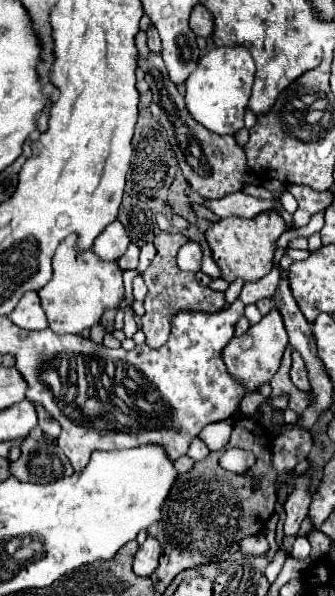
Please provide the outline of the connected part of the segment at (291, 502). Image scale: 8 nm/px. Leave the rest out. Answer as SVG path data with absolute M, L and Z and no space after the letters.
M305 474L299 476L291 496L285 502L285 522L283 522L285 536L297 536L301 522L307 518L309 504L311 504L311 494L307 490L309 482L311 482L309 476L305 476Z

